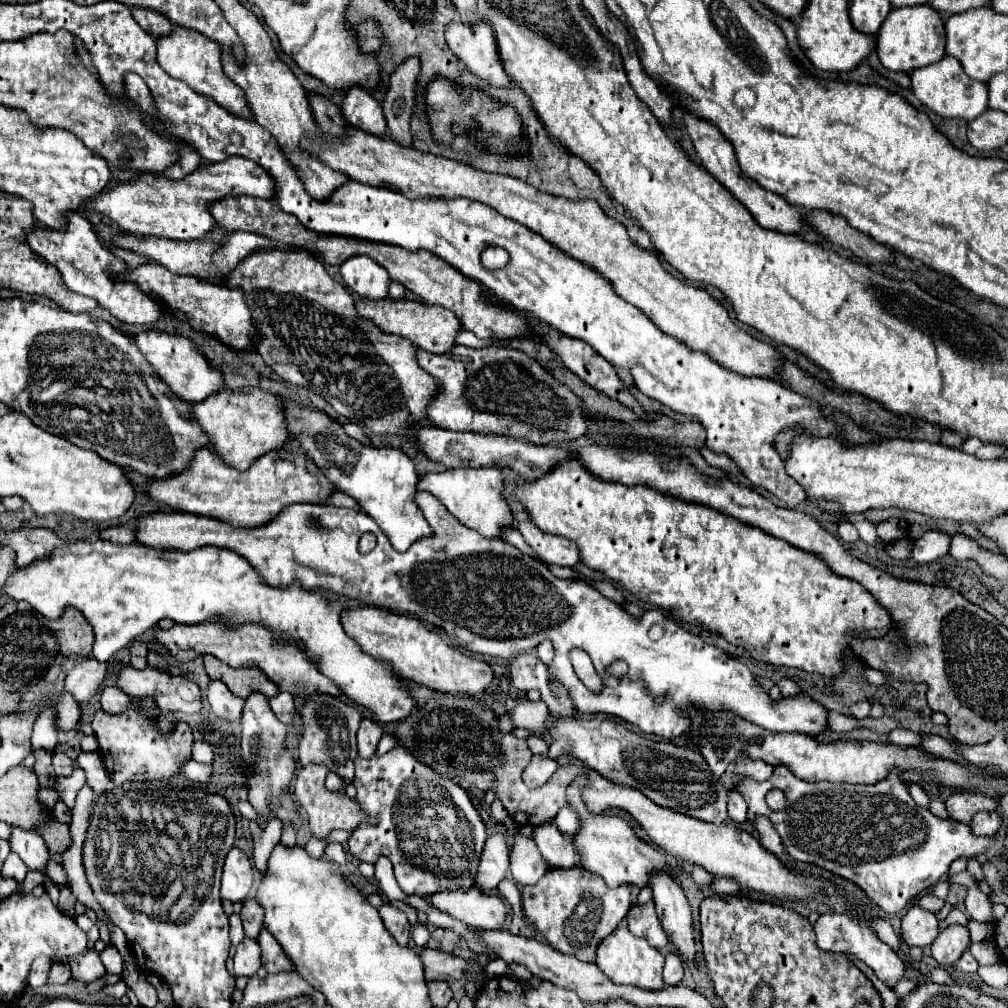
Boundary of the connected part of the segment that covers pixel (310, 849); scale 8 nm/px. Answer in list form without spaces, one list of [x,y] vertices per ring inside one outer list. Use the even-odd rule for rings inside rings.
[[[310,838],[310,840],[306,842],[304,850],[306,850],[308,856],[312,856],[312,858],[322,858],[322,850],[326,848],[326,844],[328,844],[328,842],[322,842],[322,840],[316,840],[316,838]]]

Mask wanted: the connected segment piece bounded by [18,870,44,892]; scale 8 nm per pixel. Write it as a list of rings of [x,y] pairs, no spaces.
[[[28,870],[28,876],[26,876],[26,880],[22,882],[22,884],[18,884],[18,890],[22,890],[22,892],[30,892],[34,886],[38,886],[38,884],[42,884],[44,882],[44,876],[40,874],[40,872],[32,872],[32,870]]]

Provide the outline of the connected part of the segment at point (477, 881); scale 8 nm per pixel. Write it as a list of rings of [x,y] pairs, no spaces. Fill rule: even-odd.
[[[492,834],[486,838],[482,856],[480,856],[480,864],[474,876],[474,886],[482,892],[490,892],[496,890],[496,886],[500,884],[500,880],[506,876],[508,868],[510,868],[510,856],[508,856],[510,848],[506,844],[504,834]]]

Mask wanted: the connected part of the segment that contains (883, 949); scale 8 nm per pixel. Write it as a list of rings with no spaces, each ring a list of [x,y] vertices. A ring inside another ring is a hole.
[[[822,914],[816,924],[814,924],[814,934],[816,934],[816,944],[822,952],[834,952],[834,954],[844,954],[848,958],[858,958],[866,966],[870,966],[876,976],[886,984],[894,986],[898,980],[904,978],[906,964],[896,956],[896,952],[878,940],[878,936],[864,924],[858,924],[856,920],[844,916],[844,914]]]

